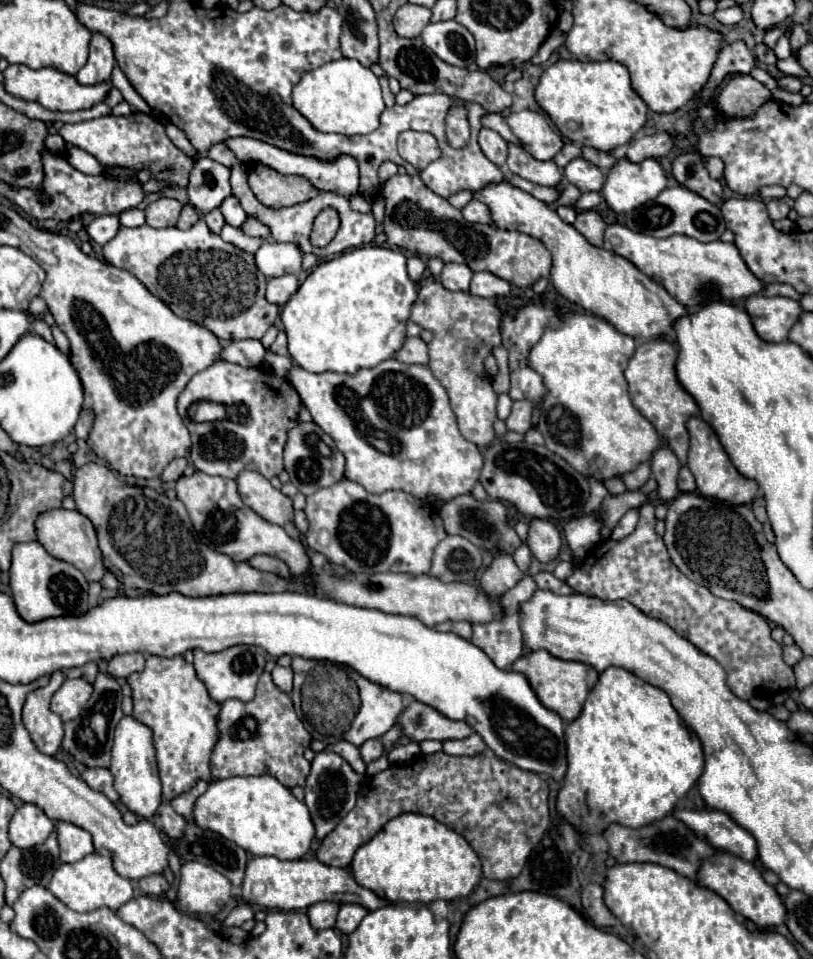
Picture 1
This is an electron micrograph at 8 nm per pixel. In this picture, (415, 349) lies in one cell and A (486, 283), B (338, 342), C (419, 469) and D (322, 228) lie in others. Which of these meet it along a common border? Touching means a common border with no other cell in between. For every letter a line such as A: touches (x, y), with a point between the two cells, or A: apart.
A: apart
B: touches (400, 347)
C: touches (409, 363)
D: apart

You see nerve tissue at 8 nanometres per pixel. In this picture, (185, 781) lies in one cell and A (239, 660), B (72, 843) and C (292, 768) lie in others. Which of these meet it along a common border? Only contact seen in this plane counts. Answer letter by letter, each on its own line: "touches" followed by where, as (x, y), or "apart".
A: touches (205, 685)
B: apart
C: touches (215, 743)

